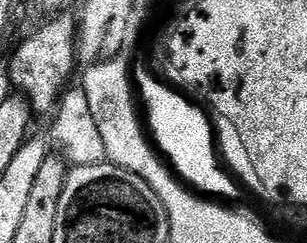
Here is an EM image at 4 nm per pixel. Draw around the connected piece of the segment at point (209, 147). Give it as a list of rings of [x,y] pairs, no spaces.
[[[140,71],[135,73],[134,84],[142,97],[143,107],[144,104],[148,107],[146,124],[154,137],[155,147],[166,157],[167,163],[174,169],[175,175],[181,181],[191,185],[193,189],[199,190],[209,197],[232,202],[232,199],[242,192],[242,188],[235,179],[224,180],[224,176],[220,176],[220,172],[216,172],[216,164],[212,164],[212,152],[216,149],[215,143],[200,144],[195,152],[194,149],[188,148],[187,142],[184,141],[184,132],[205,131],[207,133],[210,128],[208,120],[200,120],[200,116],[196,116],[196,112],[192,112],[192,108],[188,108],[188,104],[184,104],[184,100],[176,100],[176,96],[172,96],[172,92],[164,92],[164,88],[160,88],[160,84],[152,84],[152,80],[148,80],[148,76],[142,75]]]

